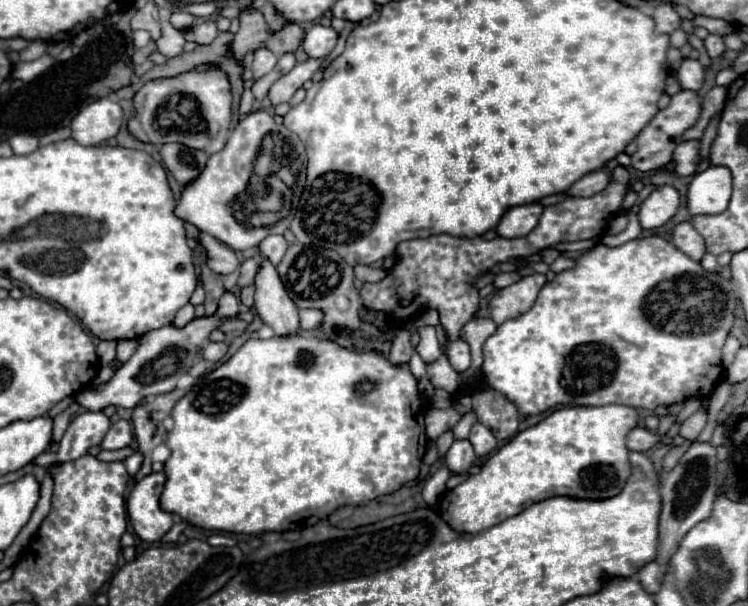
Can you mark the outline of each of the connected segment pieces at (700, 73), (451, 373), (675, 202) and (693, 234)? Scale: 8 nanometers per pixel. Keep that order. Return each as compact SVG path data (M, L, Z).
M684 59L678 69L678 81L682 89L698 91L704 83L704 67L698 59Z
M442 353L440 359L434 361L434 363L430 363L426 369L428 369L428 377L430 377L430 381L432 381L434 387L446 389L448 393L456 393L458 391L458 373L448 363L446 353Z
M672 185L656 187L640 207L638 219L642 229L662 227L668 219L674 217L678 205L680 205L680 195Z
M682 221L674 227L672 231L672 243L684 251L688 257L692 257L694 261L700 261L700 257L706 253L704 249L704 241L698 235L698 231L692 227L690 221Z

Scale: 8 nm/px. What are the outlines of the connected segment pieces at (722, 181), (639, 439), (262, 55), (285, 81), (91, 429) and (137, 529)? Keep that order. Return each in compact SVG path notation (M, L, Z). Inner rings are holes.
M712 165L696 173L688 187L690 215L718 215L726 209L732 193L732 177L726 167Z
M634 427L628 437L626 437L626 447L630 451L648 451L652 449L656 443L660 441L658 435L654 435L652 431L648 431L646 427Z
M256 49L252 55L252 77L254 79L264 77L274 69L276 63L278 63L278 55L274 55L268 49Z
M304 61L304 63L298 63L290 73L282 75L268 91L268 97L272 101L272 105L278 105L278 103L288 103L292 99L292 95L308 81L312 79L312 75L316 73L320 61Z
M82 411L70 421L60 441L58 452L44 452L35 458L34 464L46 467L50 463L74 461L86 455L90 447L96 447L106 435L108 427L110 427L110 419L102 411Z
M150 473L134 485L126 501L128 519L134 527L134 533L146 543L160 541L162 535L168 533L168 529L172 527L170 515L164 513L158 503L164 483L166 483L164 473Z

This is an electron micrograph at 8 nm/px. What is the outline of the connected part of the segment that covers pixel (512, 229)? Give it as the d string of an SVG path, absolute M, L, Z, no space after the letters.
M530 203L530 205L520 205L520 207L514 207L514 209L508 209L502 215L502 219L496 227L496 233L500 237L506 237L506 239L524 237L536 227L540 213L542 213L540 203Z

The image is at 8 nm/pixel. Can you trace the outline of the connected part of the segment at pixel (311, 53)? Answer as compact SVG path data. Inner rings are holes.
M314 25L312 29L306 31L302 47L310 59L324 59L336 47L336 41L338 41L338 33L332 27Z

